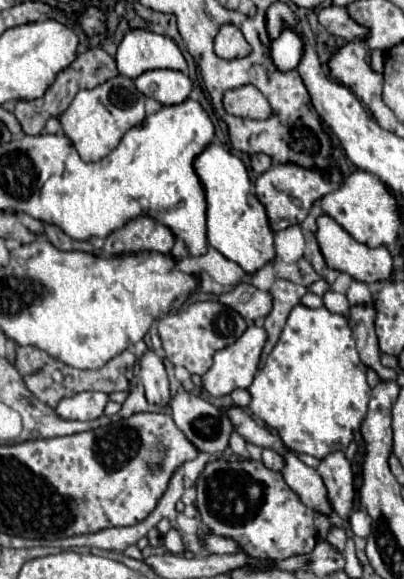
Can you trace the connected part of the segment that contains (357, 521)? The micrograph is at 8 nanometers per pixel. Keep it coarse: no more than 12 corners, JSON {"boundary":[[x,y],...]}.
{"boundary":[[366,511],[350,515],[352,533],[370,535],[370,517]]}

